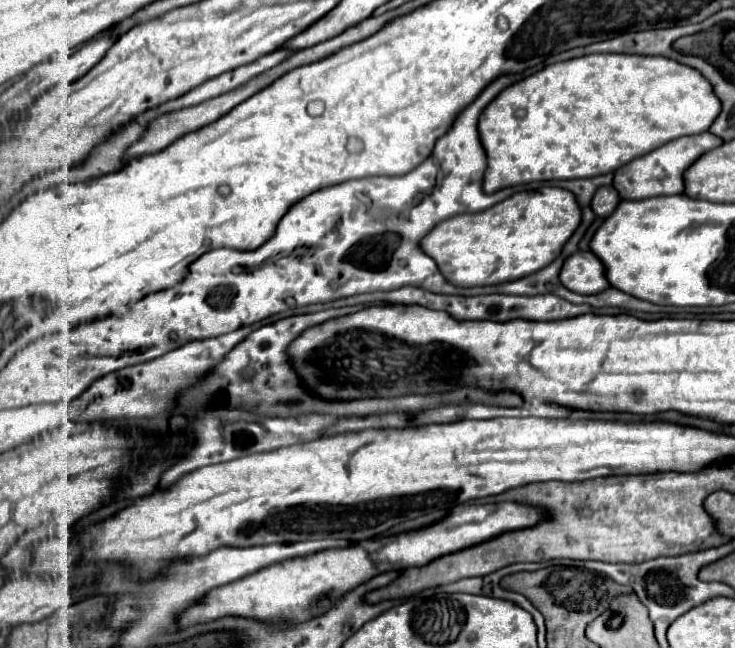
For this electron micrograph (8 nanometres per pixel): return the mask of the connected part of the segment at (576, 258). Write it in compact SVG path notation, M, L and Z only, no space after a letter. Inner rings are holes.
M579 251L571 255L565 261L559 279L567 289L583 295L601 293L609 287L609 281L605 277L605 267L601 259L591 251Z

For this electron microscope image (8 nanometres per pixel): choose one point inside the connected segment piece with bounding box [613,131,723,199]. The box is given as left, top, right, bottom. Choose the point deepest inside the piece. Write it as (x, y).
(660, 172)

